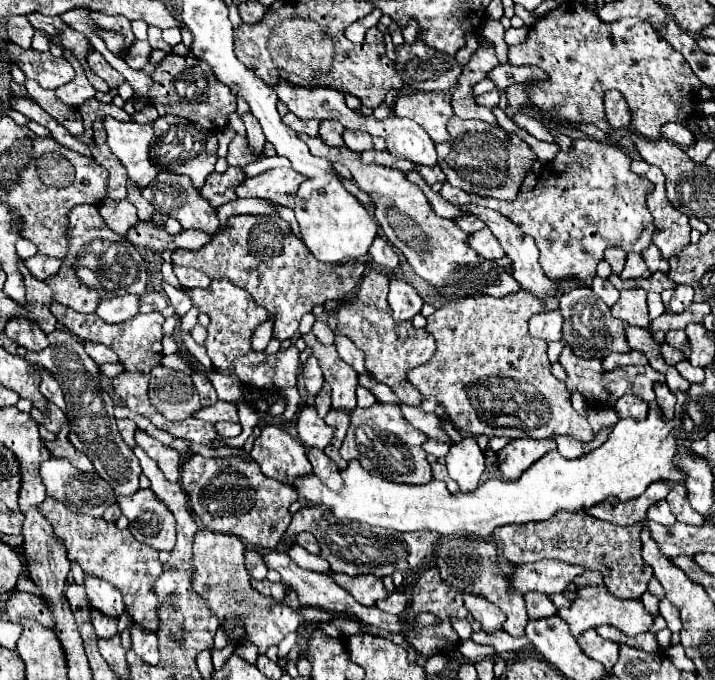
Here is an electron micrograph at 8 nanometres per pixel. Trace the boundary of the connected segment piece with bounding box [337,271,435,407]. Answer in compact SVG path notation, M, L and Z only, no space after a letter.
M377 271L367 273L359 285L357 295L337 311L337 331L349 337L365 353L367 369L377 381L389 385L405 405L417 407L421 405L423 397L419 397L419 393L415 393L411 385L407 385L405 373L431 361L435 353L435 339L425 329L415 329L411 323L395 323L391 317L391 307L387 303L387 293L389 279Z

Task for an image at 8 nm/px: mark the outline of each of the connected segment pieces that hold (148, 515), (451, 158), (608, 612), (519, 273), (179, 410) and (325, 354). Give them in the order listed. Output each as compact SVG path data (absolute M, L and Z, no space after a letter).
M139 489L129 497L117 497L121 513L131 519L129 531L139 537L139 541L151 545L153 549L171 551L175 547L175 519L159 501L151 489Z
M455 115L449 119L447 131L451 139L437 145L439 167L447 175L447 181L467 193L513 201L525 173L531 169L531 161L535 159L535 153L525 145L525 141L505 133L501 127L491 127L483 121L463 121Z
M581 587L577 589L575 601L571 601L571 607L557 609L557 617L561 617L567 625L573 637L579 637L581 631L591 629L591 627L601 627L601 625L613 625L619 631L623 631L629 637L637 637L639 633L649 631L653 617L643 609L641 601L633 599L617 599L611 595L605 587Z
M473 205L473 207L471 207L471 213L473 213L475 217L479 217L479 219L493 231L493 235L495 235L497 241L501 243L505 255L513 261L513 263L511 263L511 267L513 267L513 277L515 277L527 291L535 293L537 297L545 297L547 293L555 295L555 289L553 289L551 281L545 277L543 269L541 269L539 263L537 263L537 259L539 259L539 249L537 249L533 237L525 235L517 225L513 225L513 223L511 223L507 217L503 217L499 211L485 209L485 207L475 207L475 205Z
M161 365L153 369L153 383L149 387L149 397L155 409L171 421L189 419L201 409L199 395L195 393L191 377Z
M313 333L303 335L303 341L307 343L311 355L317 357L325 381L333 389L333 407L345 407L351 411L355 407L355 389L359 385L359 373L337 355L335 345L319 343Z

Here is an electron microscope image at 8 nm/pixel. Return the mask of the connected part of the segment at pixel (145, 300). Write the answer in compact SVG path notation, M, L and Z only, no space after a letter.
M147 291L141 295L141 313L153 313L153 311L163 311L167 307L167 297L157 291Z

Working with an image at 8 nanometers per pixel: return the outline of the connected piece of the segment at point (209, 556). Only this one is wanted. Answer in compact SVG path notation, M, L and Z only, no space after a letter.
M199 529L199 533L195 535L195 543L193 543L193 575L191 575L191 583L193 583L193 591L203 597L207 601L209 611L219 619L219 625L223 627L225 635L227 635L227 645L237 645L239 641L251 641L257 645L259 653L265 653L271 645L279 645L287 633L297 631L297 627L303 621L329 621L333 619L331 613L323 613L321 609L301 609L299 613L295 613L287 603L283 601L271 601L271 597L263 597L259 595L253 587L251 587L251 577L243 565L243 553L245 553L245 545L243 541L239 541L237 537L231 535L221 535L209 529Z

